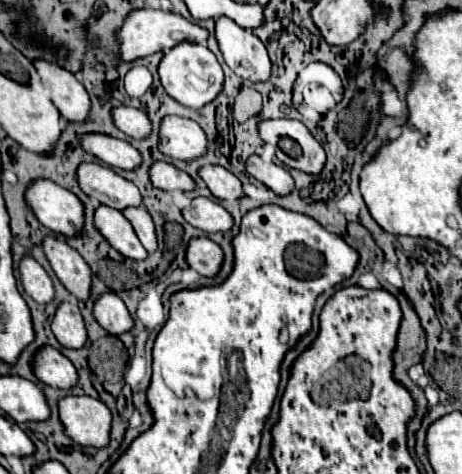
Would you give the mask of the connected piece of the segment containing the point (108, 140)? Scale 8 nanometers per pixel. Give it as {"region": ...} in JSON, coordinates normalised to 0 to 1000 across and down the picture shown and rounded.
{"region":[[[180,281],[171,285],[171,302],[188,323],[206,327],[240,352],[292,357],[305,344],[305,327],[297,314],[288,314],[275,297],[227,281]]]}

